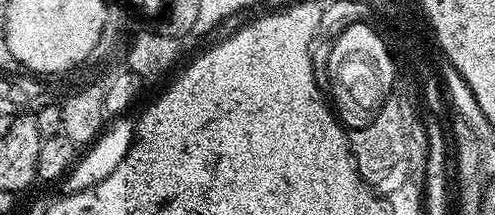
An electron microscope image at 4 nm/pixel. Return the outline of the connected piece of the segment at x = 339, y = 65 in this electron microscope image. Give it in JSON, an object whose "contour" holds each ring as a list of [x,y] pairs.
{"contour":[[[358,20],[341,31],[339,38],[332,43],[326,73],[326,85],[331,85],[329,98],[339,120],[348,128],[367,127],[377,112],[384,106],[396,84],[396,63],[389,51],[388,43],[371,26]]]}

